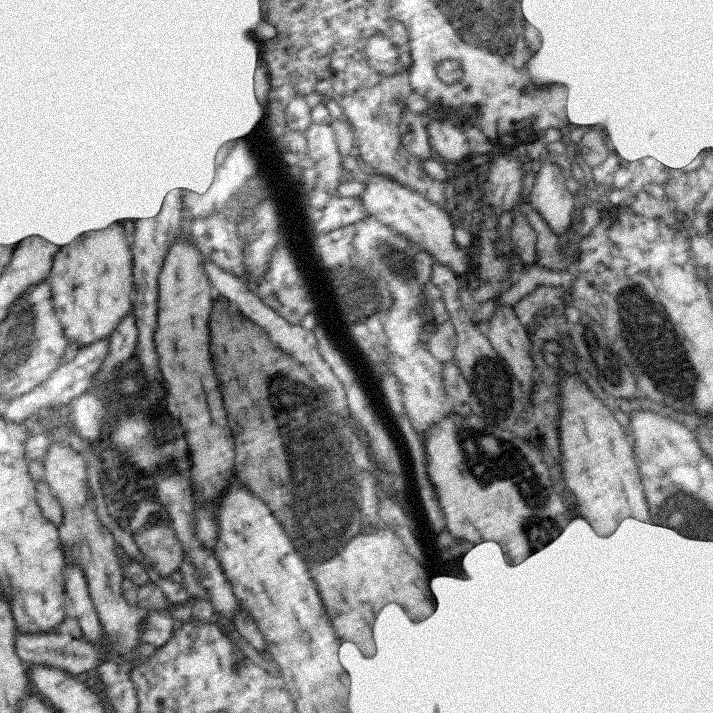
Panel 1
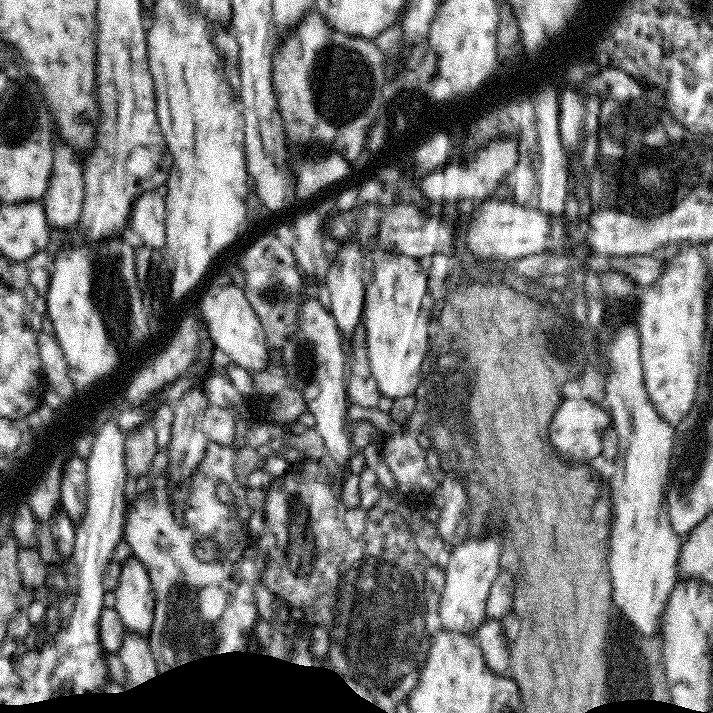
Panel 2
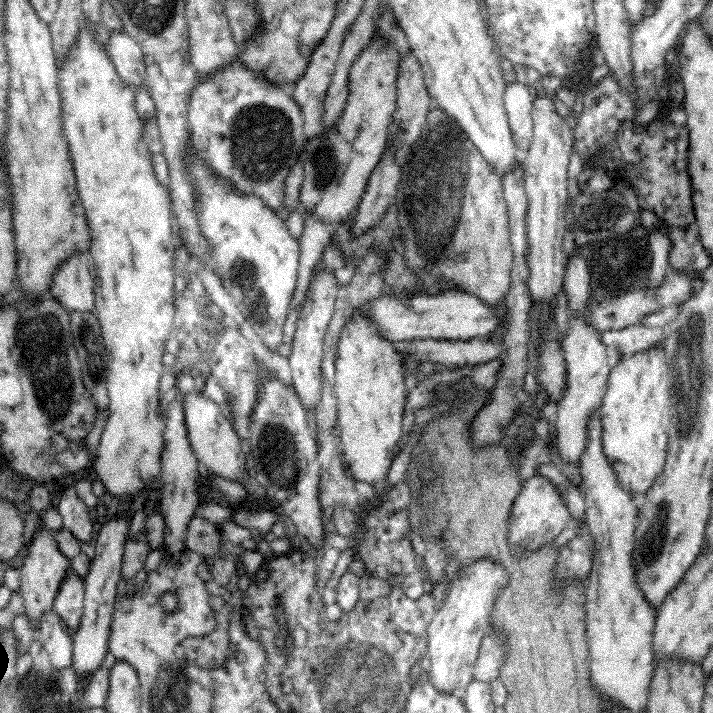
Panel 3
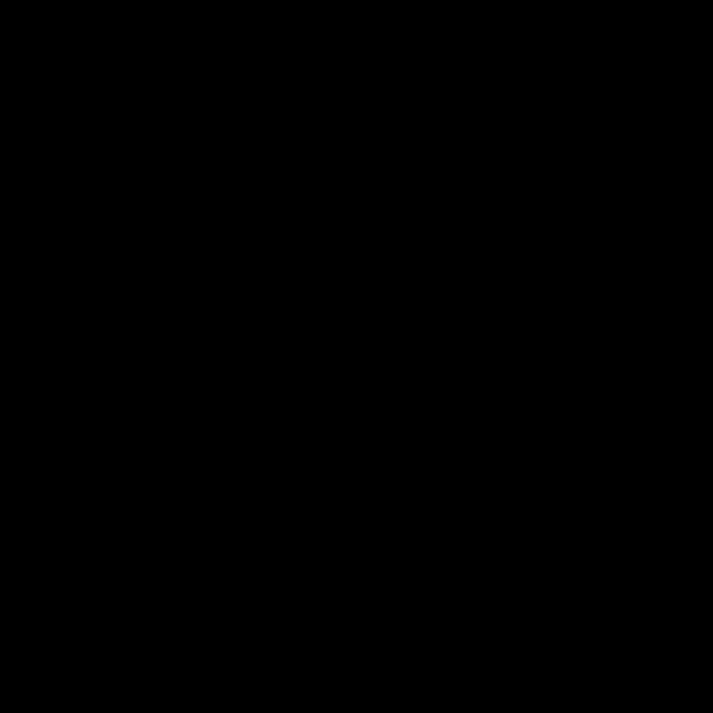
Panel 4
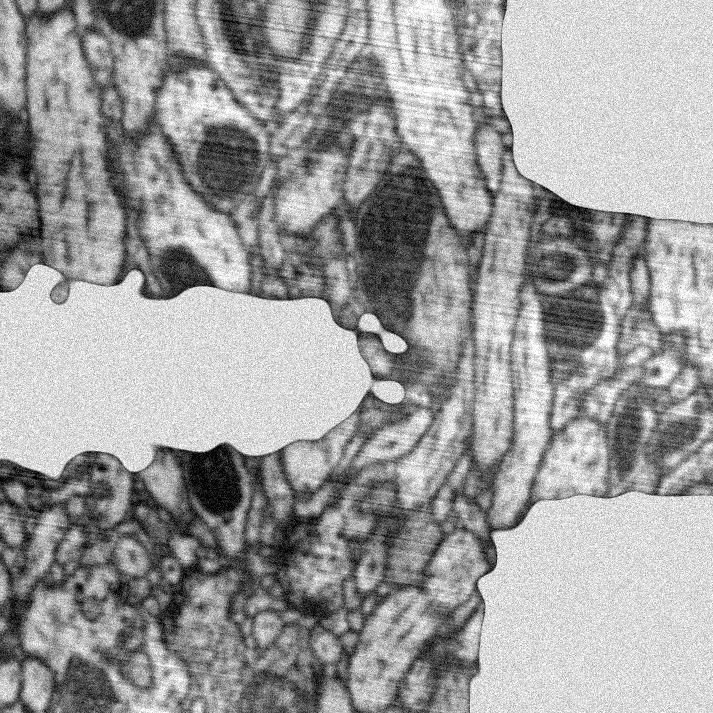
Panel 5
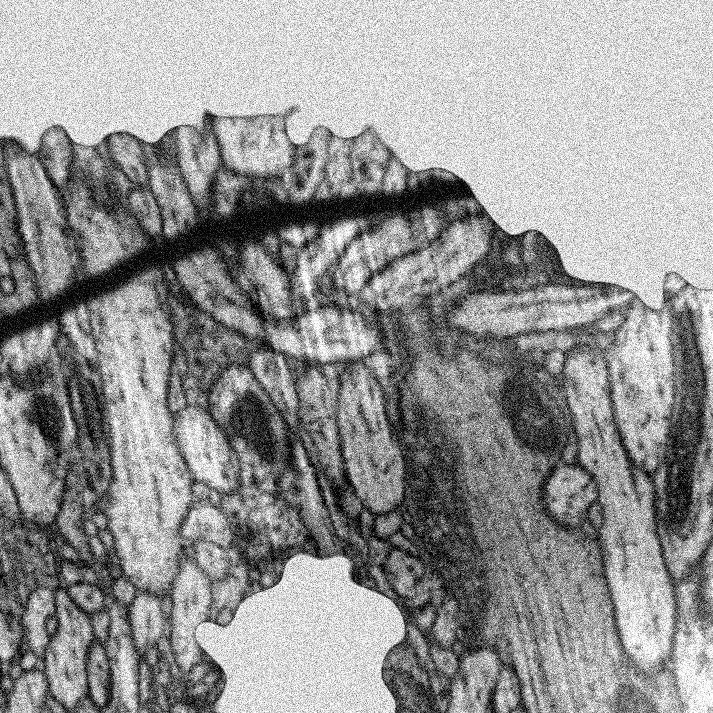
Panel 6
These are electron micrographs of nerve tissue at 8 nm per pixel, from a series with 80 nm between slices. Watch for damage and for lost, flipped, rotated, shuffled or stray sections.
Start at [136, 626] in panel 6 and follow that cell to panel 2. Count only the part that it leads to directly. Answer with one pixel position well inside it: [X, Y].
[140, 445]

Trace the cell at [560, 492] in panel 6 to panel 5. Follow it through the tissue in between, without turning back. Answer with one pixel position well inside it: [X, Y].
[392, 637]

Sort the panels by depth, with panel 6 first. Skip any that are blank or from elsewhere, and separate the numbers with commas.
6, 2, 3, 5, 1

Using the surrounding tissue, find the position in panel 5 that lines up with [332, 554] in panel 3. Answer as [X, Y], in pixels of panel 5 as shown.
[257, 579]

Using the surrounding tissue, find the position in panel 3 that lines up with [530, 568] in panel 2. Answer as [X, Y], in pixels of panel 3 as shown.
[509, 640]

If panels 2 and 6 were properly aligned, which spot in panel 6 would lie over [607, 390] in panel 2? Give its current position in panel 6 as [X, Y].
[583, 460]

